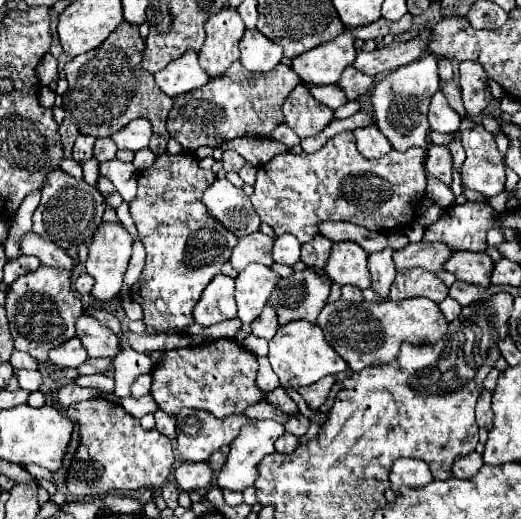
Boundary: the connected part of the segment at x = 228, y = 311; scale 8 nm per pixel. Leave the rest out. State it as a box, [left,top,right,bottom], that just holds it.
[193,274,237,326]

